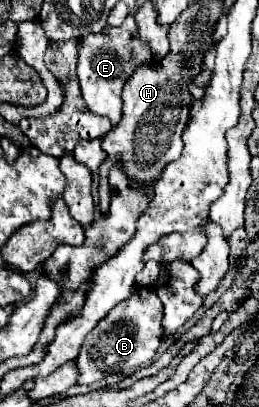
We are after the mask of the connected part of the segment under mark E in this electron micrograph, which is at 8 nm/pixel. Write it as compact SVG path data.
M127 16L125 22L117 28L107 26L99 34L81 38L79 58L77 58L77 78L79 78L87 108L93 114L107 116L111 124L117 124L121 120L123 84L135 72L135 68L139 68L139 64L143 64L145 60L151 60L151 46L145 40L141 40L139 28L133 16Z

